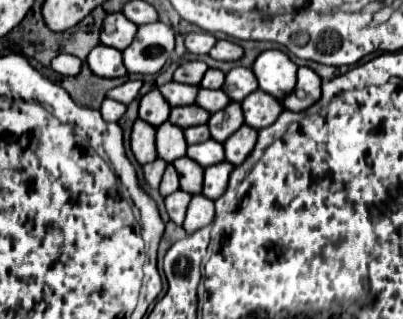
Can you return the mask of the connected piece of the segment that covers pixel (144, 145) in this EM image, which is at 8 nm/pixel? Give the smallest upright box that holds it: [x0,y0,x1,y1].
[131,120,157,166]

